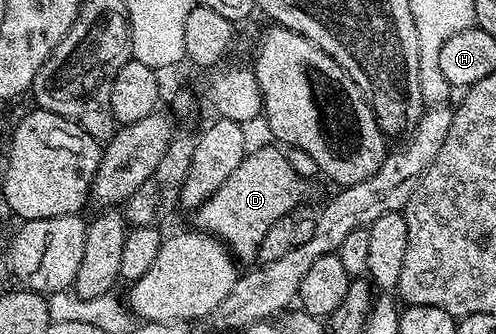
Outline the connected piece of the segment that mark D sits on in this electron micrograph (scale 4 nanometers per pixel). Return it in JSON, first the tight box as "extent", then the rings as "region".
{"extent":[194,146,308,264],"region":[[[272,146],[245,153],[242,164],[226,176],[226,184],[211,194],[194,214],[195,229],[219,238],[240,264],[252,264],[259,259],[266,232],[270,232],[278,220],[289,217],[292,209],[308,194],[307,184],[300,179],[301,171],[291,167],[283,149]]]}

